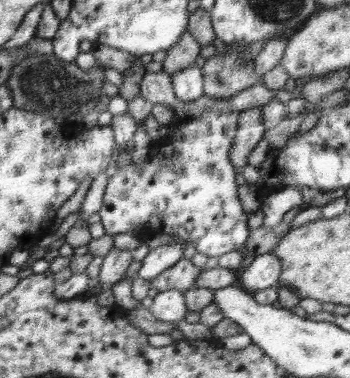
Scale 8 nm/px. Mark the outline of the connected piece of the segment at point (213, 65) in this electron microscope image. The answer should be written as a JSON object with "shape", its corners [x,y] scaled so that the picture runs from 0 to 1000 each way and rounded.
{"shape":[[[651,116],[649,138],[617,138],[591,153],[577,180],[586,251],[620,262],[660,259],[746,217],[740,201],[711,201],[723,190],[723,156],[700,159],[700,127],[703,116]]]}

